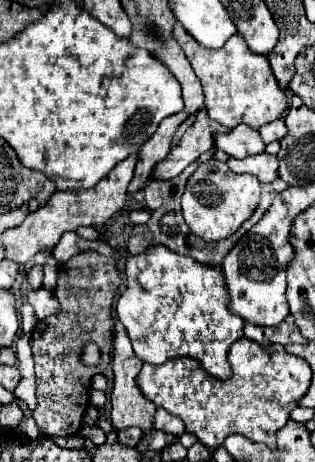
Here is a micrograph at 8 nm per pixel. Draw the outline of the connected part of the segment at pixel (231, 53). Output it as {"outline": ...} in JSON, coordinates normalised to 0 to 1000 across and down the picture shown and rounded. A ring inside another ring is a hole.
{"outline":[[[565,48],[552,52],[546,78],[584,108],[597,134],[610,139],[622,165],[641,177],[654,208],[654,238],[679,264],[730,281],[749,277],[756,268],[787,268],[794,277],[819,281],[825,273],[895,251],[895,242],[914,229],[914,212],[883,190],[851,126],[832,117],[806,117],[762,74],[743,74],[698,108],[667,108],[616,91],[616,82],[603,82],[603,74],[590,74],[590,65],[565,56]]]}

